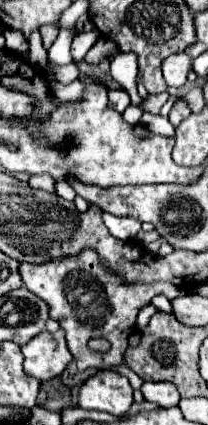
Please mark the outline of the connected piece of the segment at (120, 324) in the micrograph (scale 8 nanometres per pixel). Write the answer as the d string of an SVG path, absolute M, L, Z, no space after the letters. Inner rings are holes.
M83 251L75 259L59 259L59 263L27 265L21 263L21 277L25 287L49 305L49 315L65 331L67 347L77 363L77 369L107 369L111 365L123 365L123 351L129 347L129 335L135 333L135 317L141 307L163 293L167 299L183 295L183 291L171 283L137 283L125 285L117 275L103 271L99 257L93 251ZM103 337L111 343L109 353L85 353L87 341Z

